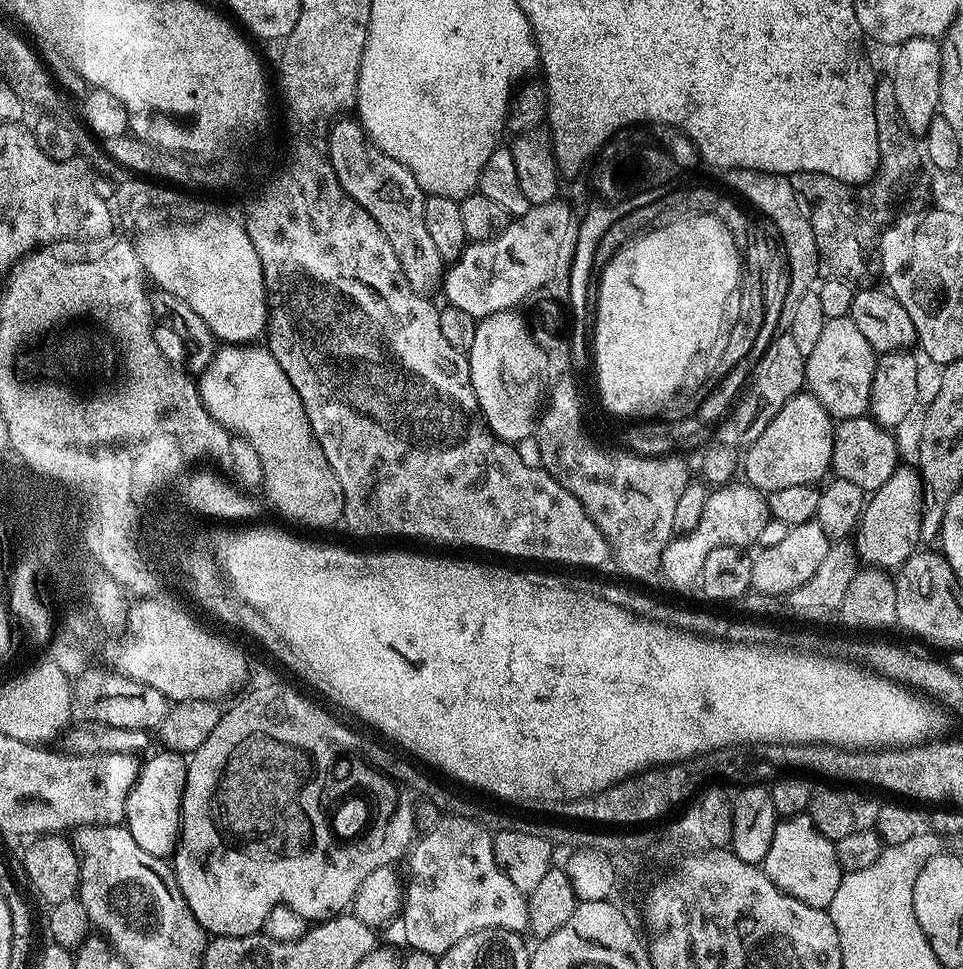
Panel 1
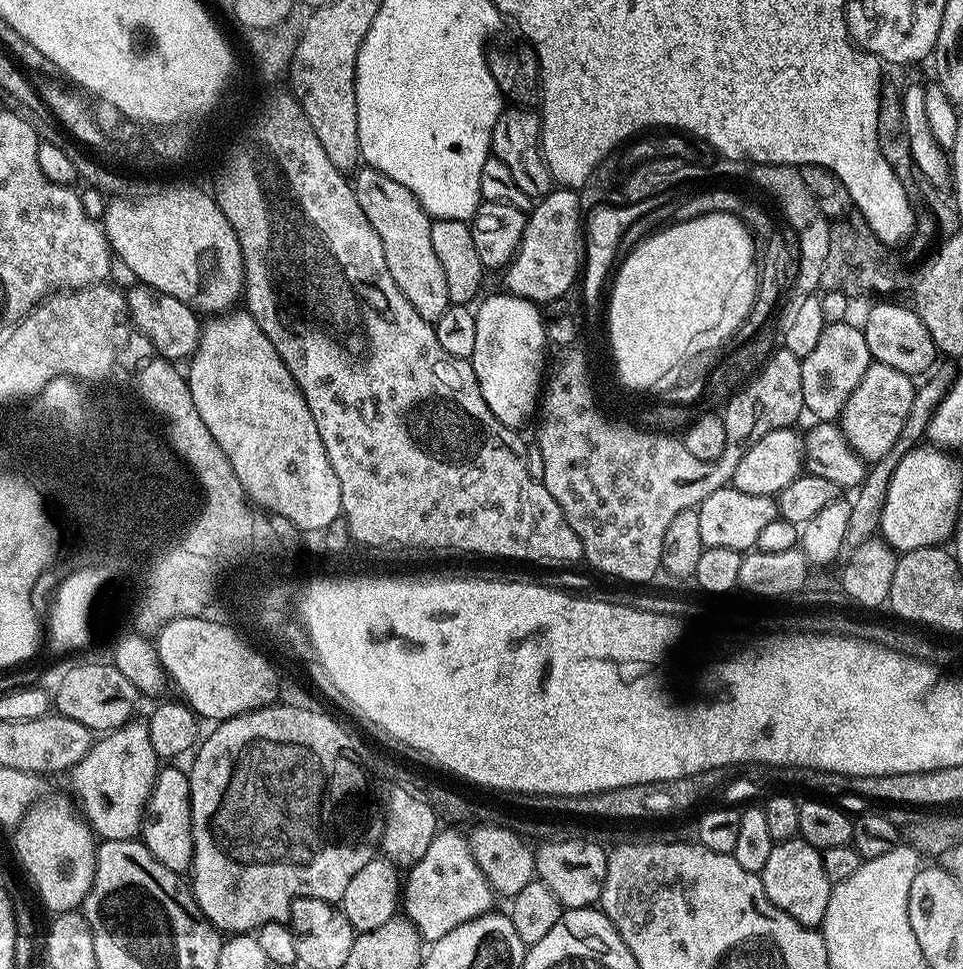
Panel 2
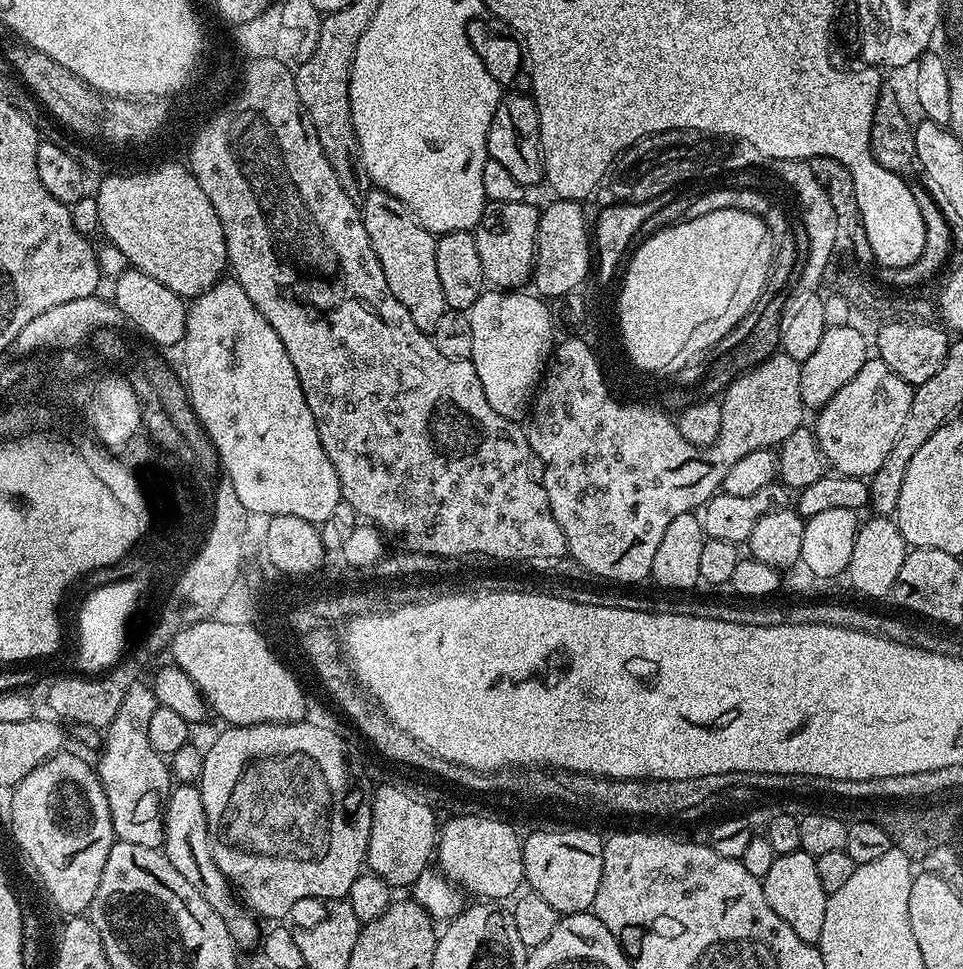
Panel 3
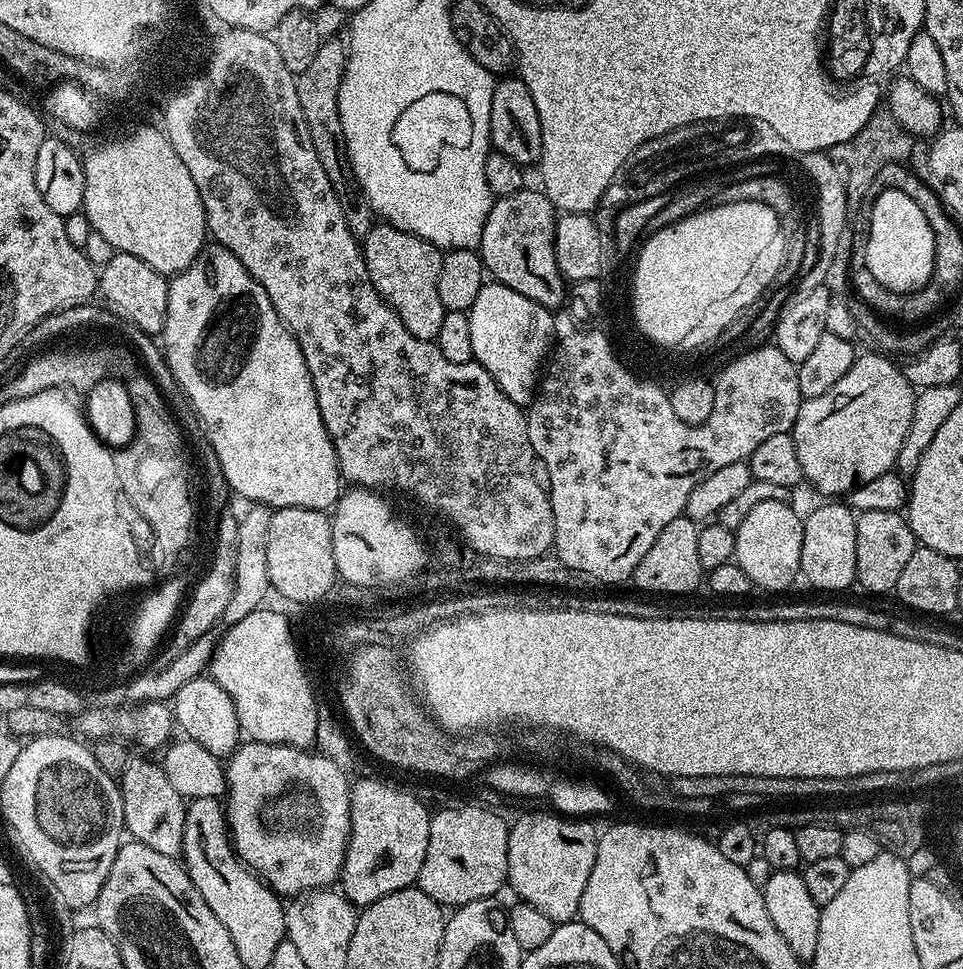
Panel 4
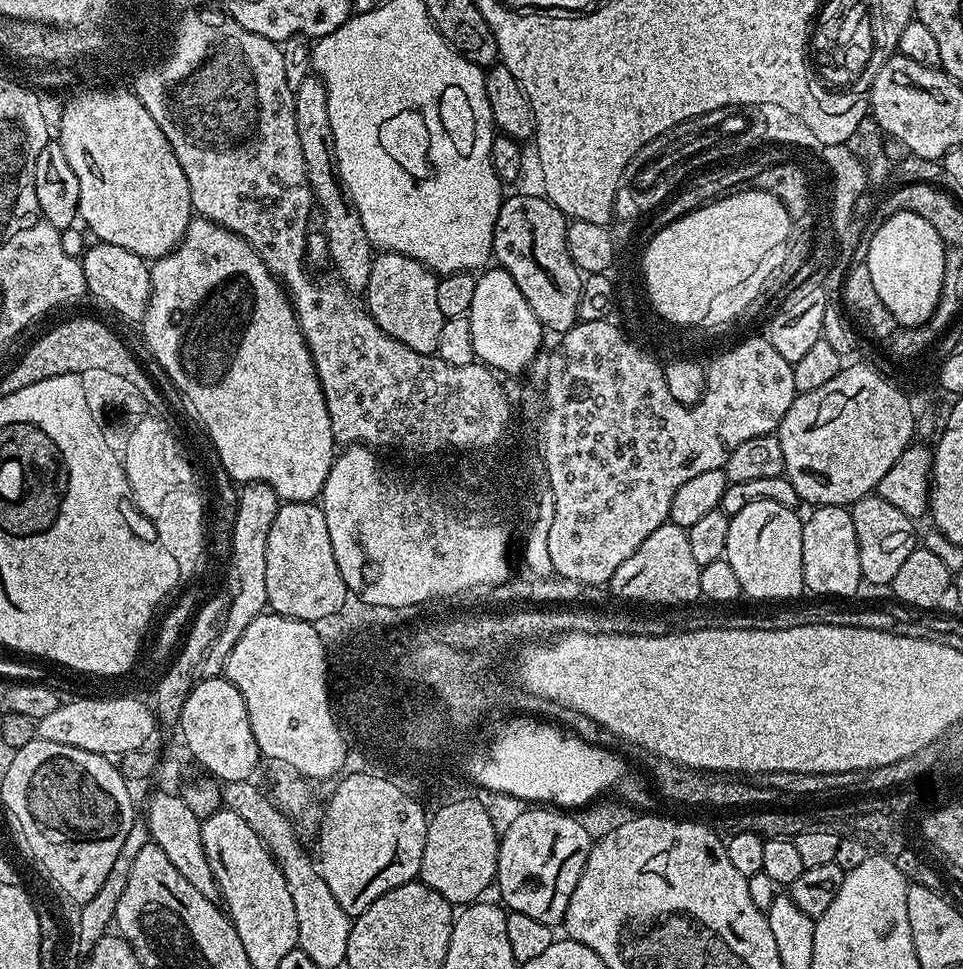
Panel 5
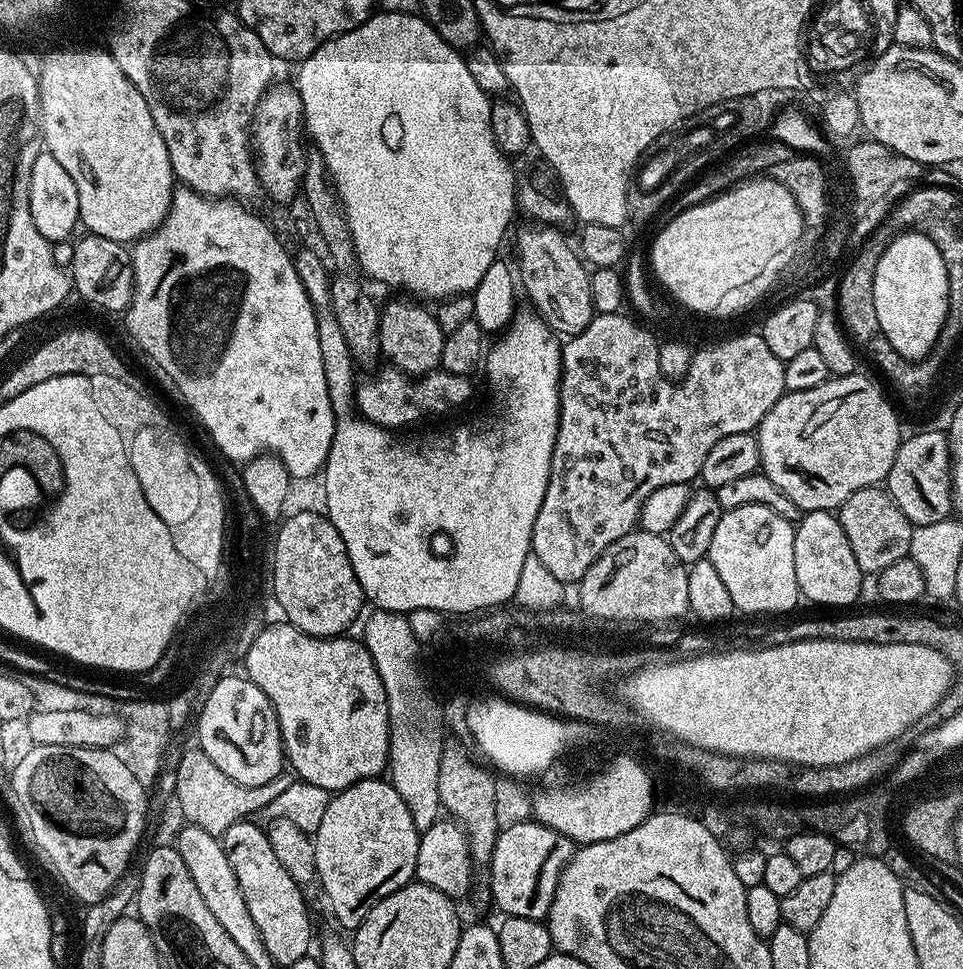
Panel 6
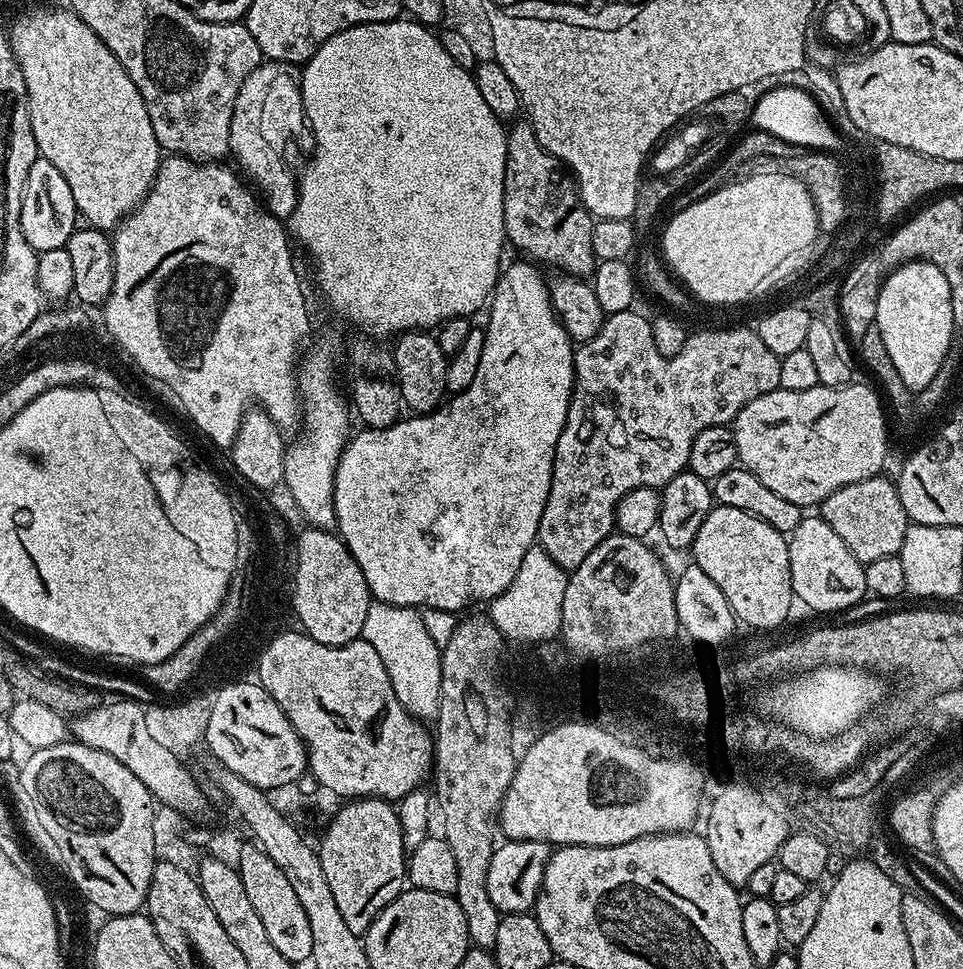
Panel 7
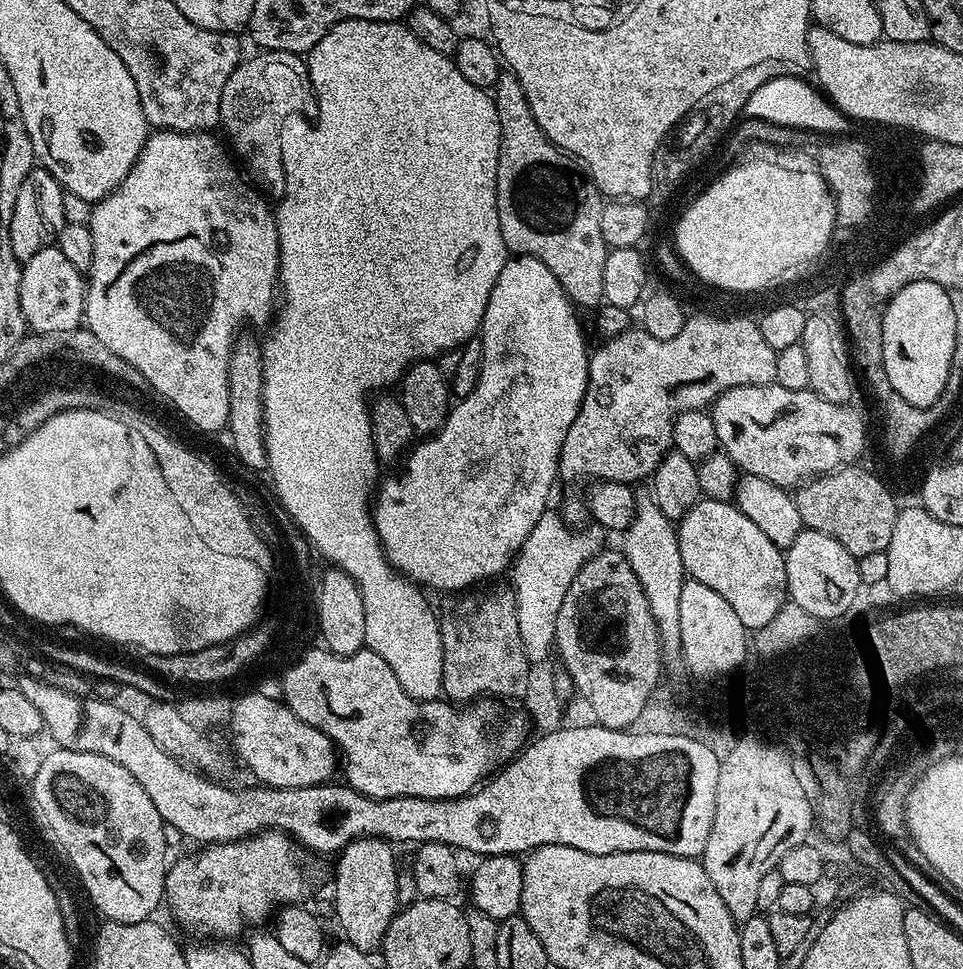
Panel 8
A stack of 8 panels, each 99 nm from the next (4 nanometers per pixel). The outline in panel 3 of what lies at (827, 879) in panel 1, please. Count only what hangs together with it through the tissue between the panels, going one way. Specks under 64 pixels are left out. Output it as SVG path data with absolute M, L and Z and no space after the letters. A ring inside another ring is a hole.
M802 851L777 856L774 866L770 866L770 874L762 878L762 883L770 910L774 910L774 914L778 914L778 918L782 918L782 922L802 938L802 942L819 945L830 893L822 890L816 857Z

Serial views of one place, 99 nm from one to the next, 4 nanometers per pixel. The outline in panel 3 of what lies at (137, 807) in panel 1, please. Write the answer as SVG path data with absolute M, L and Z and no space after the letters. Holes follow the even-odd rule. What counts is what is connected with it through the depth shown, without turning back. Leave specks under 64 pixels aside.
M177 783L169 791L164 810L162 851L170 858L174 870L178 870L178 874L182 874L182 878L186 878L186 882L190 882L190 886L194 886L200 891L202 898L206 898L206 902L210 902L210 906L214 906L217 914L226 921L226 930L230 930L230 938L236 944L237 949L252 948L255 944L257 947L261 943L261 921L242 906L241 901L234 895L232 885L212 860L206 814L200 801L200 789L195 783Z

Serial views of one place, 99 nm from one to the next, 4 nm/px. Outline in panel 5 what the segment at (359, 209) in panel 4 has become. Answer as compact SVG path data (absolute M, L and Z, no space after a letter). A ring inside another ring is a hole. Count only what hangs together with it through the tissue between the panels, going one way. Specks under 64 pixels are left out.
M310 74L295 91L294 118L298 122L298 142L302 142L302 158L306 158L306 174L312 187L312 198L317 209L324 211L324 225L322 231L328 243L328 259L332 266L336 266L335 275L340 283L348 287L349 292L360 294L368 287L370 270L374 259L374 249L370 238L366 238L366 229L362 226L362 218L358 210L352 205L348 193L344 191L343 184L336 171L336 158L332 151L334 146L334 130L330 130L330 110L326 106L326 86L320 81L319 75Z

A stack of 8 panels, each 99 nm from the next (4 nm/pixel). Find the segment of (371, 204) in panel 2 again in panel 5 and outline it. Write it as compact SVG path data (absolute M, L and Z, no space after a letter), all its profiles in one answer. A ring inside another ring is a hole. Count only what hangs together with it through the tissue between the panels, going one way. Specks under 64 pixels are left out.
M380 252L372 261L366 289L366 307L386 334L418 354L431 356L438 350L444 315L438 306L438 276L422 262L397 252Z

